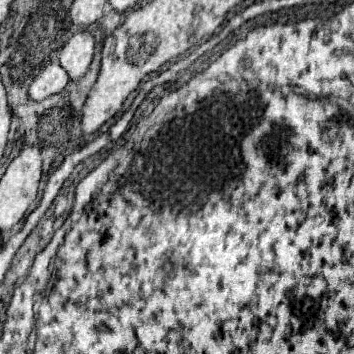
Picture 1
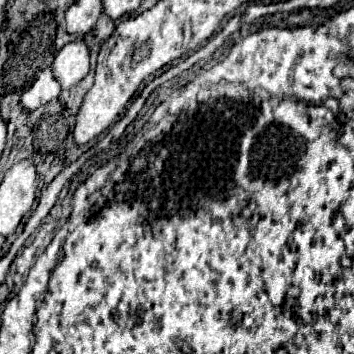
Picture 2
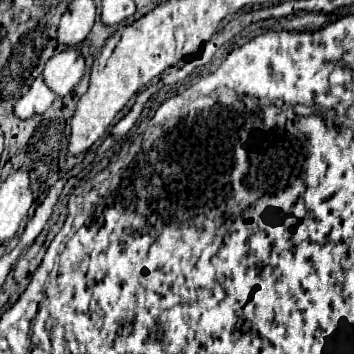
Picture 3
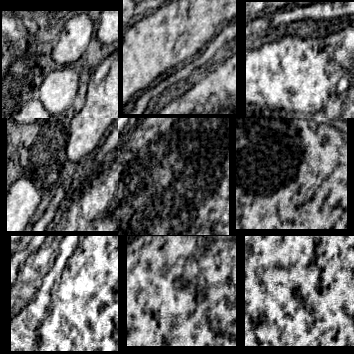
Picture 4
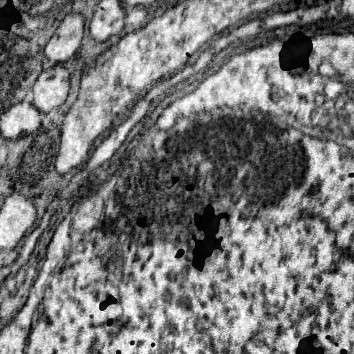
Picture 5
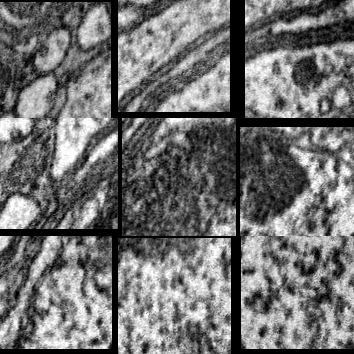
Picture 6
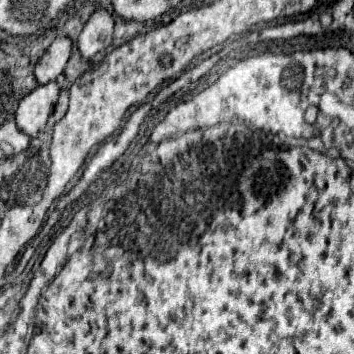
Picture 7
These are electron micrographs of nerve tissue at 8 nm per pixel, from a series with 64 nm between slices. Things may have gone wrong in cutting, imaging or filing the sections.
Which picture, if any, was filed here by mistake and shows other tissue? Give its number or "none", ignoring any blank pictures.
none

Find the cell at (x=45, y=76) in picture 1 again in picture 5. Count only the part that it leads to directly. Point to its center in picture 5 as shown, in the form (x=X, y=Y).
(x=19, y=121)

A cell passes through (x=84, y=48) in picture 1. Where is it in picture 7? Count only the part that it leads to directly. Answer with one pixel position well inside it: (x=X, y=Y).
(x=35, y=108)

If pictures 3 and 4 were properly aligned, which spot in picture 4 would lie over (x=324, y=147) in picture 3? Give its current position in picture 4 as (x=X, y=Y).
(x=317, y=140)

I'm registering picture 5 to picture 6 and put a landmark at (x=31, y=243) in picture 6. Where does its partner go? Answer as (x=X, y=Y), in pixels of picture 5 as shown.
(x=38, y=249)

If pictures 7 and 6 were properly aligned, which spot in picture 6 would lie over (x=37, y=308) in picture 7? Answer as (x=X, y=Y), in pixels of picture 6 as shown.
(x=30, y=302)

